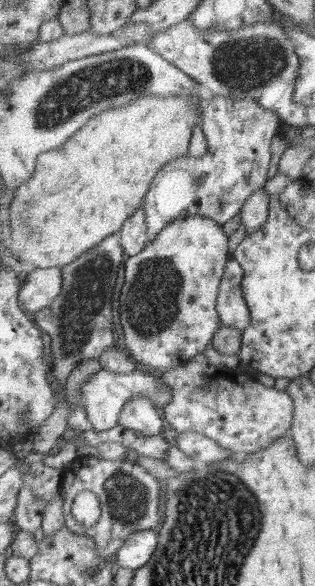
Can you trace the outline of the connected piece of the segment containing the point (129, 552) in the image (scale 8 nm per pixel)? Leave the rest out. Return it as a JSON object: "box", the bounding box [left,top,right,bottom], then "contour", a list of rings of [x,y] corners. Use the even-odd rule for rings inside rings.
{"box":[116,529,159,570],"contour":[[[155,529],[132,533],[118,550],[116,562],[120,567],[132,568],[133,570],[145,567],[157,548],[157,542],[159,540],[157,540]]]}

